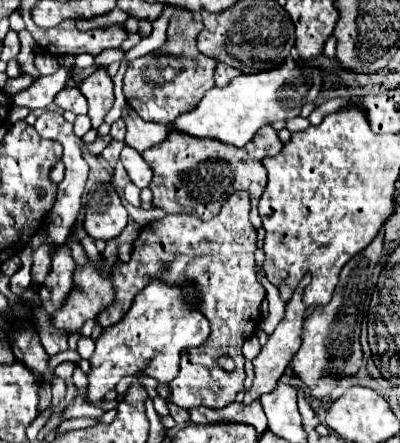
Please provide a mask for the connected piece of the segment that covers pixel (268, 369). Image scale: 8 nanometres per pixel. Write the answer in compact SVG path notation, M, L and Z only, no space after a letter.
M303 277L301 285L299 285L299 287L295 289L295 293L293 293L293 299L287 303L285 317L281 319L281 323L277 325L277 329L275 329L275 333L269 337L269 341L263 345L261 355L255 357L255 361L253 361L255 381L253 381L253 387L251 387L249 391L245 391L245 401L243 401L245 405L249 405L251 401L259 399L261 395L265 395L265 393L269 393L269 391L273 391L273 389L277 387L277 381L279 381L279 377L285 373L285 369L287 369L287 365L289 365L293 353L297 353L297 349L301 347L301 325L303 325L303 321L305 321L305 317L307 317L307 309L305 309L303 301L301 301L301 295L303 295L305 285L309 285L309 277L307 277L307 279Z

